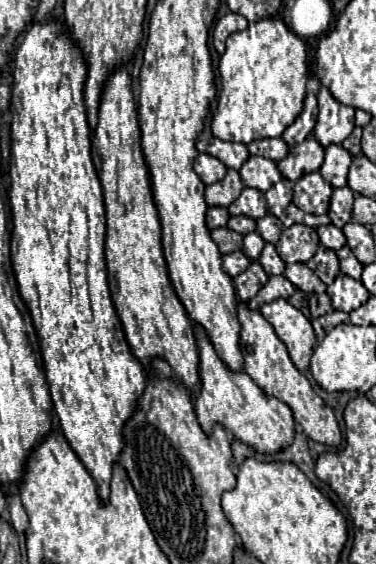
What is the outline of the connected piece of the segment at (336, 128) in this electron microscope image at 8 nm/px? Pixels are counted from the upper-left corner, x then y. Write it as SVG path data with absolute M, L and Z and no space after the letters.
M321 87L319 95L319 117L317 125L313 129L315 139L323 145L341 145L343 139L347 139L355 127L355 109L347 107L333 99L333 95L327 91L327 87Z

